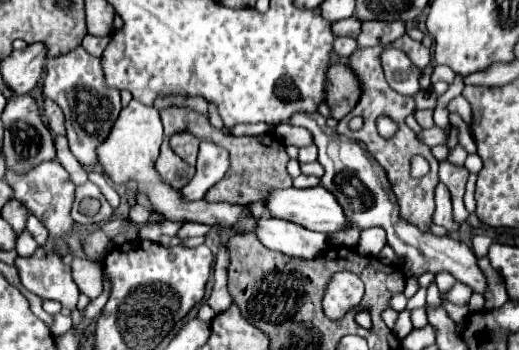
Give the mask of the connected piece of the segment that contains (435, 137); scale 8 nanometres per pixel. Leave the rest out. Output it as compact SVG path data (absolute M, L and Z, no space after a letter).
M432 127L432 129L422 129L420 133L418 133L418 139L422 141L422 143L426 143L428 147L434 147L434 145L440 145L440 143L444 143L444 139L446 139L446 135L444 135L444 131L440 129L440 127Z

